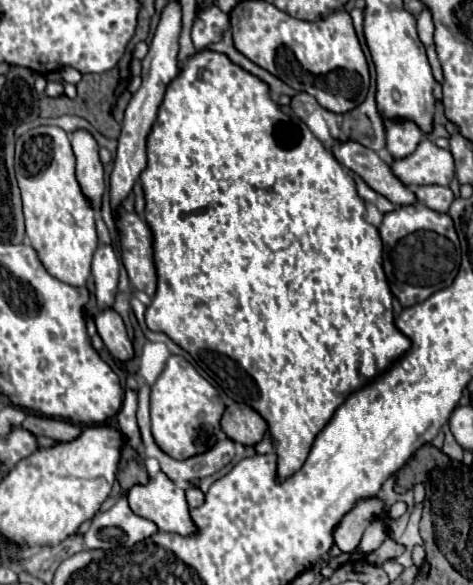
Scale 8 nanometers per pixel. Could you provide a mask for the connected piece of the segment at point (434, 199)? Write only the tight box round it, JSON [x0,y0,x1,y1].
[415,185,453,213]

